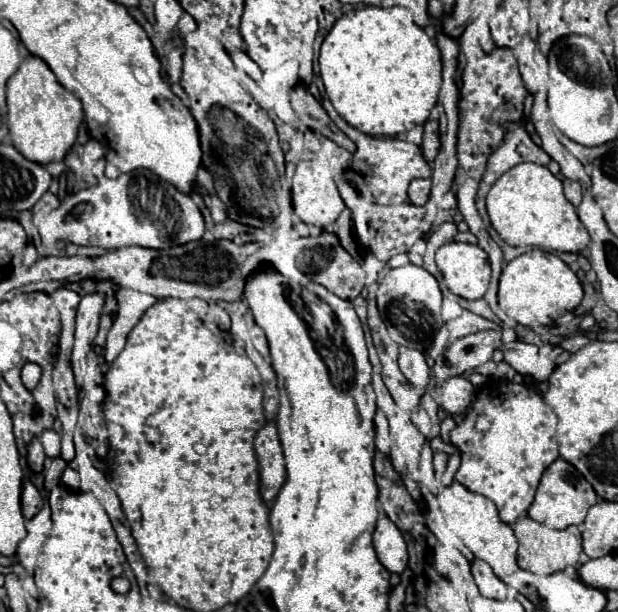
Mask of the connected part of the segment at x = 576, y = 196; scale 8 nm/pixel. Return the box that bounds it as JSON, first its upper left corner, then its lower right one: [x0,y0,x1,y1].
[563,178,583,204]

